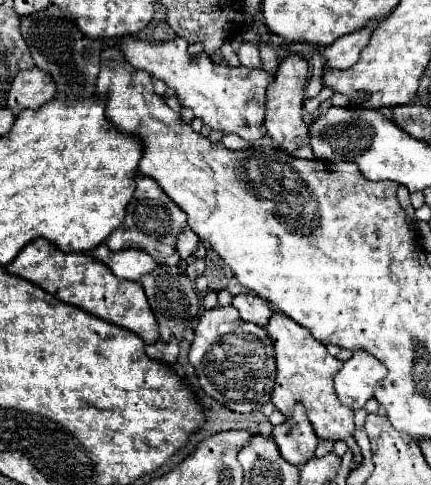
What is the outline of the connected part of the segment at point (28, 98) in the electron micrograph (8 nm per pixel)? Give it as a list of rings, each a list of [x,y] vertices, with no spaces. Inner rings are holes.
[[[40,69],[20,71],[12,81],[8,93],[8,109],[12,113],[20,113],[24,109],[38,109],[44,103],[52,101],[56,93],[56,85],[48,73]]]

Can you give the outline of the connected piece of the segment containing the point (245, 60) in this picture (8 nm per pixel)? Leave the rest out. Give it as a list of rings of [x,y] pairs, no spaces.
[[[244,41],[240,45],[240,49],[238,49],[238,59],[246,67],[262,67],[262,63],[260,63],[260,47],[256,43]]]

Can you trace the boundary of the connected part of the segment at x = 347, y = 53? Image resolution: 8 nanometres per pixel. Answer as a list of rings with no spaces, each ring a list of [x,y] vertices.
[[[370,19],[362,29],[340,37],[334,45],[326,47],[322,53],[326,57],[326,67],[332,69],[346,69],[350,65],[354,65],[360,57],[360,51],[368,45],[370,35],[374,31],[374,27],[378,25],[378,21]]]

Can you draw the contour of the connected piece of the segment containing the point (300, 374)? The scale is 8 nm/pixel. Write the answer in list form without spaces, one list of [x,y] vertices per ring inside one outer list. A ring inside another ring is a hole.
[[[274,311],[268,325],[266,325],[268,337],[272,339],[274,351],[276,351],[276,385],[272,391],[272,403],[280,413],[288,417],[292,413],[292,405],[300,401],[306,411],[308,419],[320,439],[342,439],[348,443],[348,447],[354,451],[354,467],[362,463],[360,447],[354,439],[354,413],[352,409],[344,407],[334,391],[334,375],[338,373],[342,361],[332,357],[324,343],[310,337],[308,329],[300,327],[296,321],[286,317],[284,313]]]

